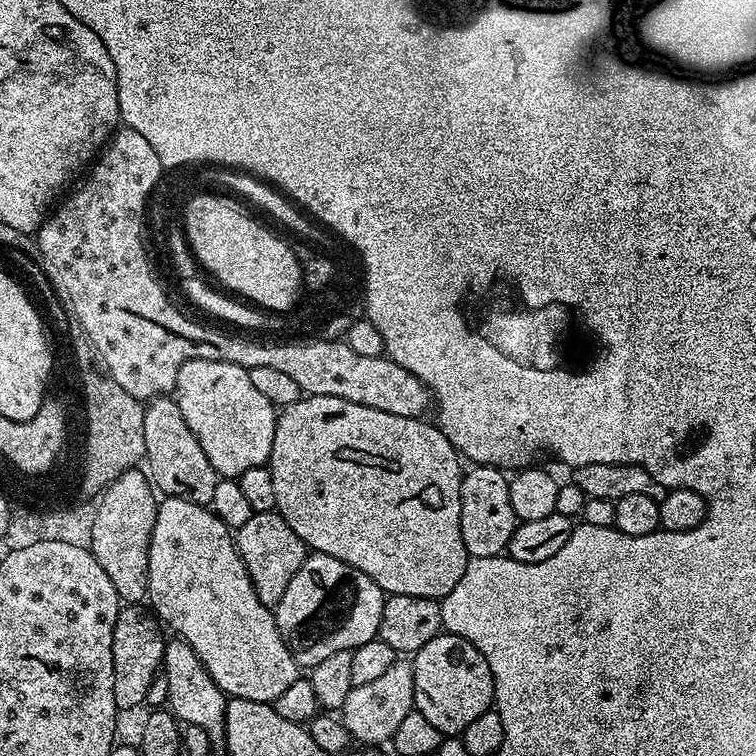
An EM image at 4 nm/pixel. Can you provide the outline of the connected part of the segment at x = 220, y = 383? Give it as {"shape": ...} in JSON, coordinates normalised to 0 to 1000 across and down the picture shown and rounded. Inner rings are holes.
{"shape":[[[249,476],[235,489],[230,528],[246,563],[267,590],[267,601],[291,632],[315,632],[332,619],[348,619],[358,610],[366,541],[331,507],[328,488],[292,476]]]}

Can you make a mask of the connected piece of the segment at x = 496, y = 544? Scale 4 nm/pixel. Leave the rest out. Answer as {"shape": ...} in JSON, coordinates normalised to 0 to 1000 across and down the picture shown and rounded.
{"shape":[[[632,614],[608,631],[608,700],[611,717],[623,738],[660,735],[671,726],[684,696],[680,669],[675,669],[673,631],[660,619]]]}

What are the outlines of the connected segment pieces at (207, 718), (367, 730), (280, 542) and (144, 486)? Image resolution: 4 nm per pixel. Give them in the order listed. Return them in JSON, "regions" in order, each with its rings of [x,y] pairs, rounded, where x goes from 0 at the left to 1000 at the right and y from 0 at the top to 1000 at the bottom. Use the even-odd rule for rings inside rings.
{"regions":[[[[237,844],[224,845],[217,854],[217,872],[214,880],[214,896],[224,907],[221,935],[234,954],[245,959],[265,960],[276,972],[276,981],[282,991],[295,991],[296,981],[296,946],[303,922],[278,897],[272,881],[257,865],[257,860],[243,847]]],[[[525,876],[495,902],[474,905],[458,919],[456,931],[448,937],[447,947],[466,976],[478,979],[481,987],[512,985],[521,966],[526,966],[532,950],[548,939],[545,929],[545,881],[540,876]]],[[[335,677],[325,696],[311,700],[312,728],[317,734],[328,762],[333,766],[333,778],[345,798],[364,802],[378,786],[378,775],[384,775],[384,765],[394,759],[399,749],[405,726],[399,712],[384,701],[384,696],[370,684],[369,677]]],[[[169,620],[147,636],[128,667],[127,680],[120,684],[118,726],[135,754],[140,755],[160,795],[167,799],[187,798],[196,783],[197,720],[210,672],[208,655],[187,620]]]]}

